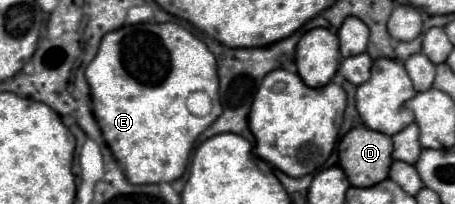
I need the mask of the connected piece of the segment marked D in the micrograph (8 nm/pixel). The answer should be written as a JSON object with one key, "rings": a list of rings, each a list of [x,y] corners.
{"rings":[[[364,126],[352,128],[340,140],[338,152],[340,168],[352,186],[374,186],[388,178],[392,164],[390,136]]]}

